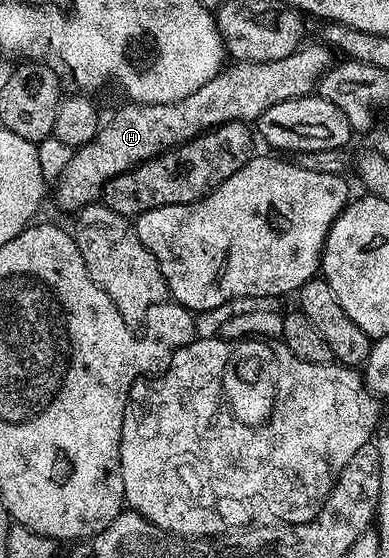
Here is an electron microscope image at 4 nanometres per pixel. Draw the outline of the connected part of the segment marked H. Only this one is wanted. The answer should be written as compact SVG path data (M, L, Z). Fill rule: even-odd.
M322 42L304 43L289 58L277 58L277 62L231 62L224 67L222 72L218 72L205 86L200 86L198 90L193 90L193 94L188 94L177 102L165 102L164 104L133 104L124 103L124 108L119 108L111 116L111 121L104 123L95 135L95 140L85 146L74 149L69 164L65 166L57 180L53 184L53 196L55 200L70 214L78 213L80 208L85 208L96 203L102 197L103 187L106 186L114 176L125 174L131 168L136 168L138 164L143 164L146 160L151 160L154 156L159 156L168 148L175 148L178 144L184 144L186 140L192 140L195 136L205 132L210 132L212 128L227 124L229 122L258 121L259 115L269 106L277 106L277 102L292 100L298 96L308 95L312 88L318 83L320 76L332 67L332 49Z

